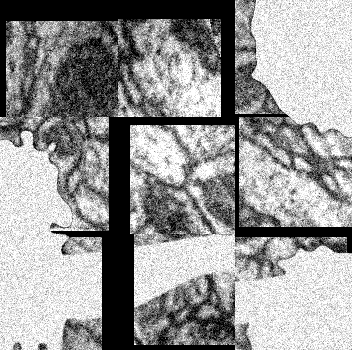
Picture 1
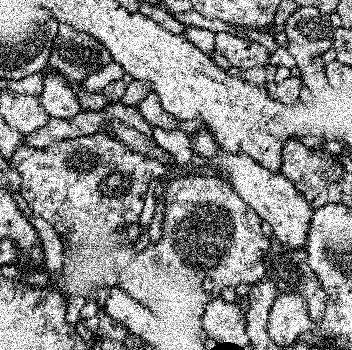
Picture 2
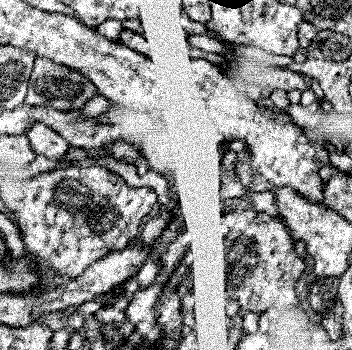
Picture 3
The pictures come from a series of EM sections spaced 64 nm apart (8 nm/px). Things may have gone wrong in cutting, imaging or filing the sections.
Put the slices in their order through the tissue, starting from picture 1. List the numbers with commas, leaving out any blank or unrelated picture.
1, 2, 3

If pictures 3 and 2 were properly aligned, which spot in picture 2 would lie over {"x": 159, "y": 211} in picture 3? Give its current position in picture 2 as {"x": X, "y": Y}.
{"x": 166, "y": 181}

